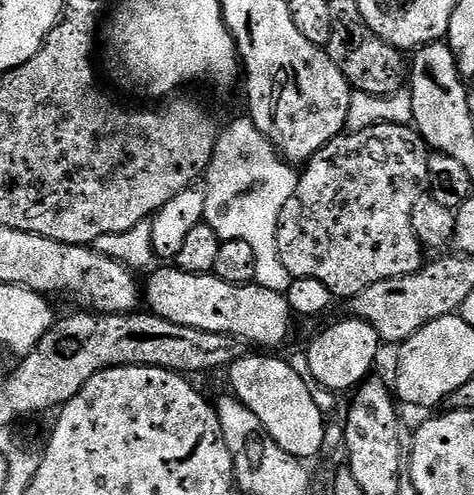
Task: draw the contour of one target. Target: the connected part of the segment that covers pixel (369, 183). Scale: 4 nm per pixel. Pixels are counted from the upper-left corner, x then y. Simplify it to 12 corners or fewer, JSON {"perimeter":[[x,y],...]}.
{"perimeter":[[409,125],[342,132],[279,215],[293,278],[334,298],[419,271]]}

